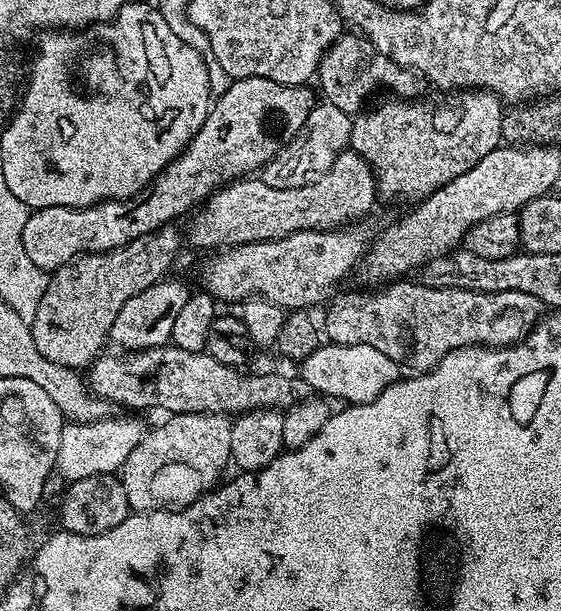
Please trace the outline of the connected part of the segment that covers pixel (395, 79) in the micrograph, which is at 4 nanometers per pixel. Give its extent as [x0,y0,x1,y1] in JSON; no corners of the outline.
[316,32,420,116]

